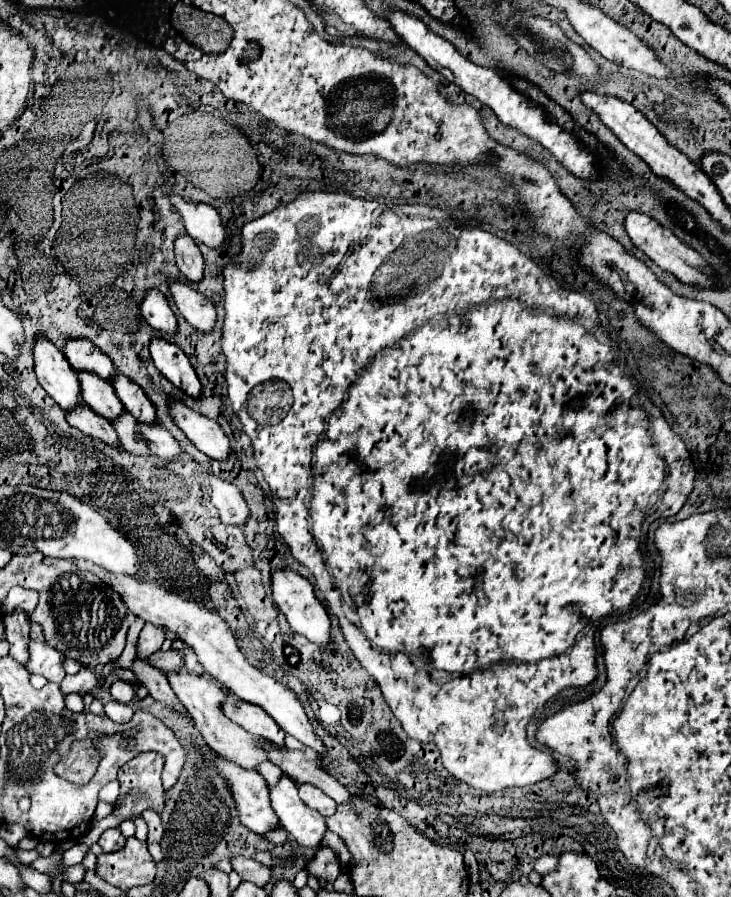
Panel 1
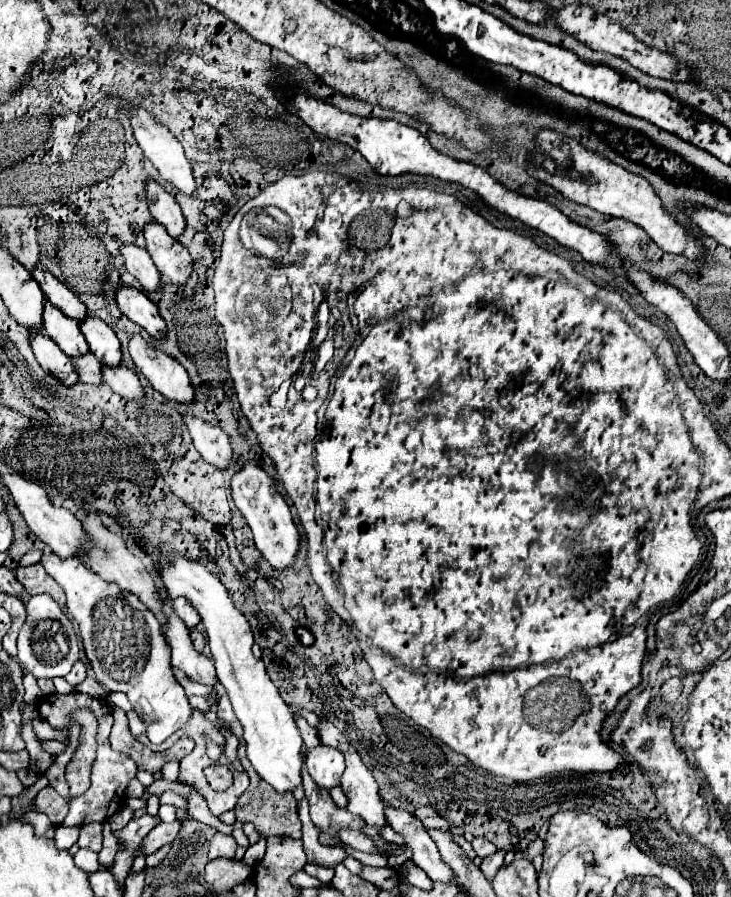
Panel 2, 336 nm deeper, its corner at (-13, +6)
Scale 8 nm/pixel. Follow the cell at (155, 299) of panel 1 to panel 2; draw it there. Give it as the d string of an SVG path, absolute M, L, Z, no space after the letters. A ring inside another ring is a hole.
M123 245L121 253L125 257L127 271L143 285L147 293L155 293L161 289L161 273L157 271L151 255L137 245Z

